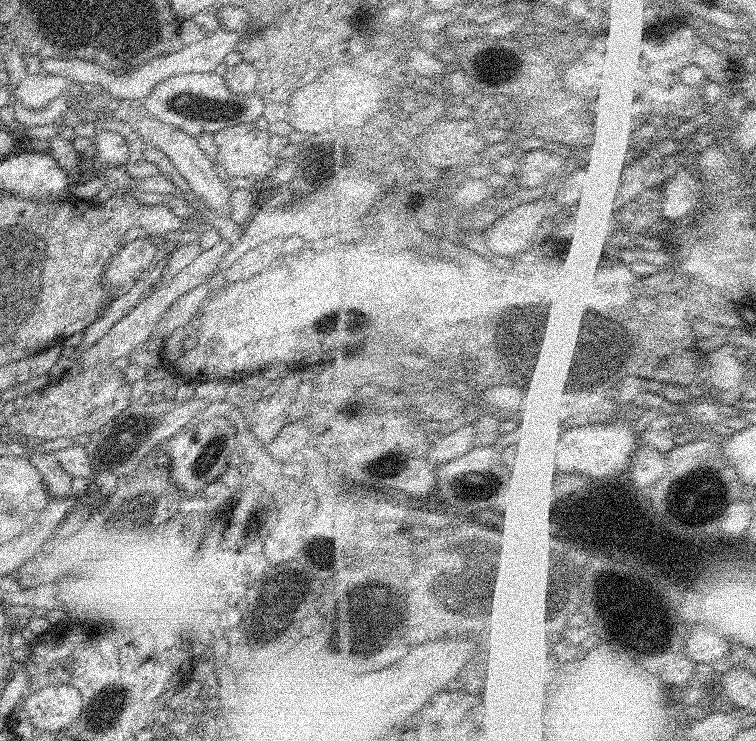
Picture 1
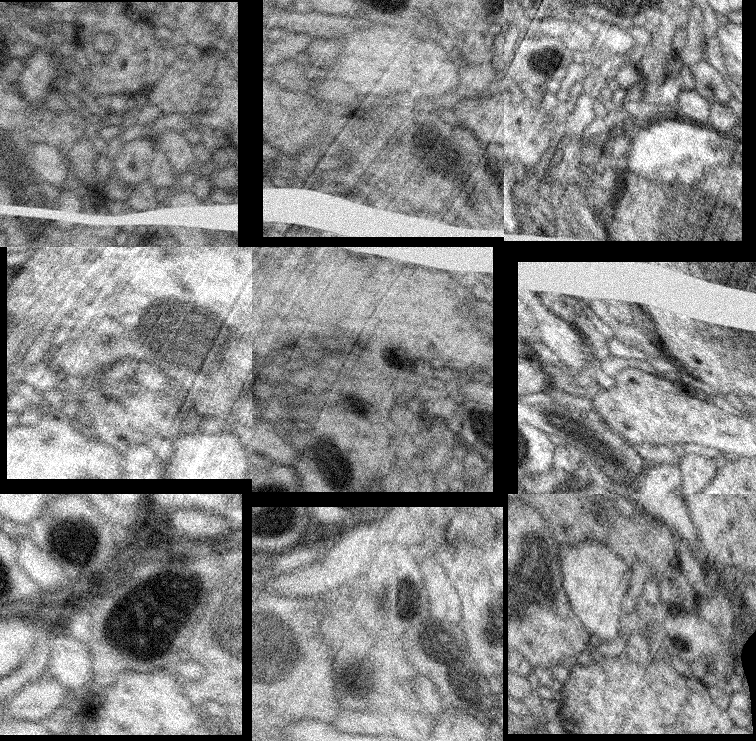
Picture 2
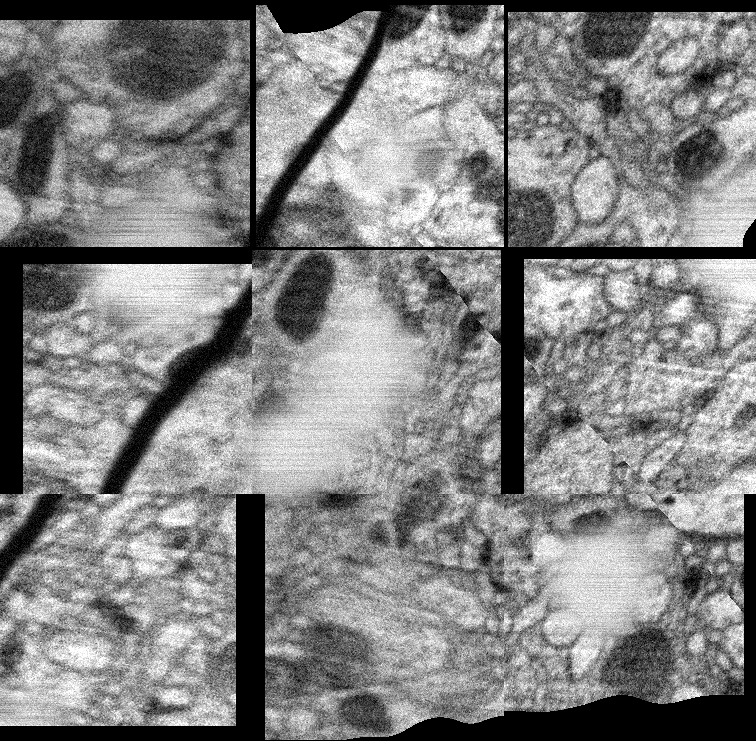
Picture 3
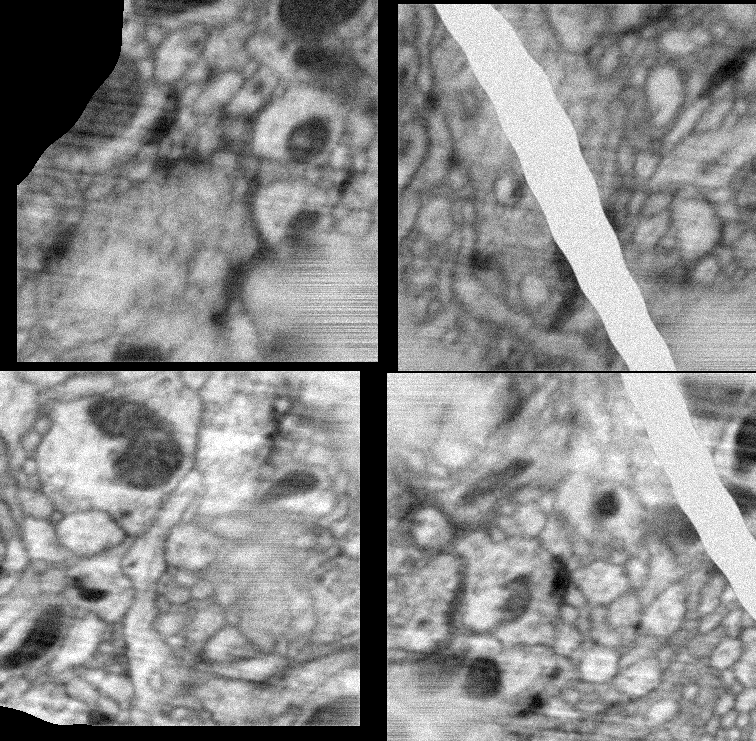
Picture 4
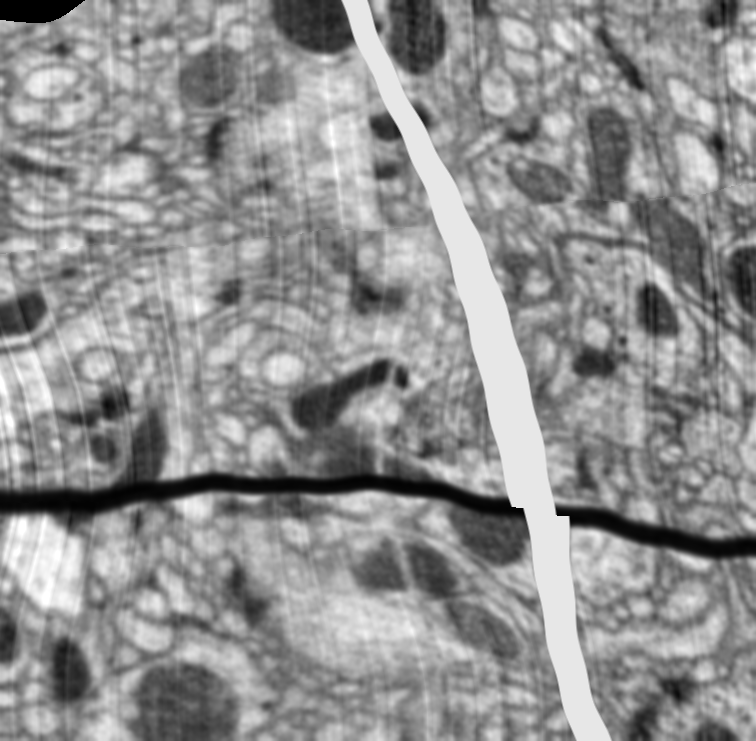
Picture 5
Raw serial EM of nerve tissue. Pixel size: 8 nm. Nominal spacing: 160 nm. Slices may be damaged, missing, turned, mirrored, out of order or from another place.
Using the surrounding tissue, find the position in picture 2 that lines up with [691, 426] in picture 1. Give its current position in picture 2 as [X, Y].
[81, 429]

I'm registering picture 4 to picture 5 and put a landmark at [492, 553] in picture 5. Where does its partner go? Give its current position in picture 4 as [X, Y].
[112, 411]

